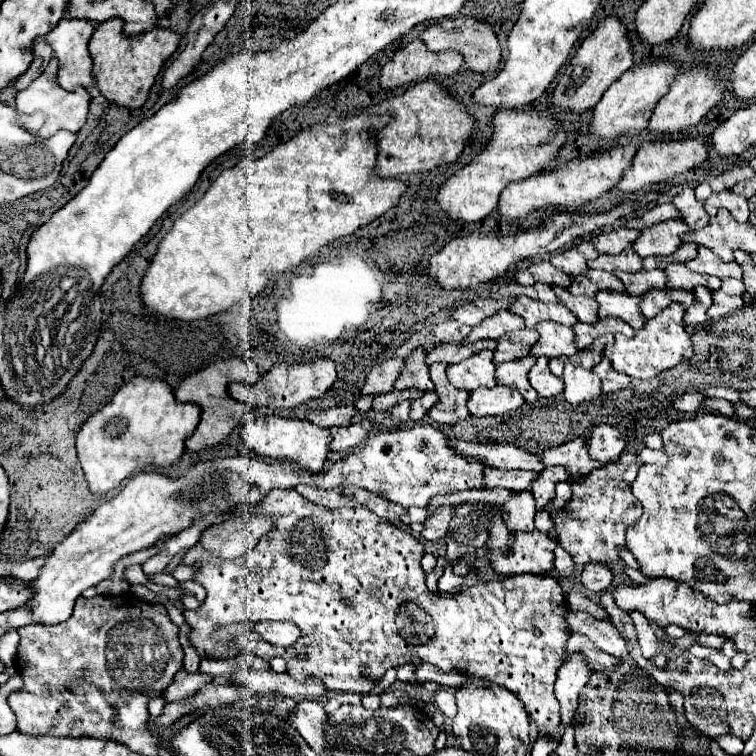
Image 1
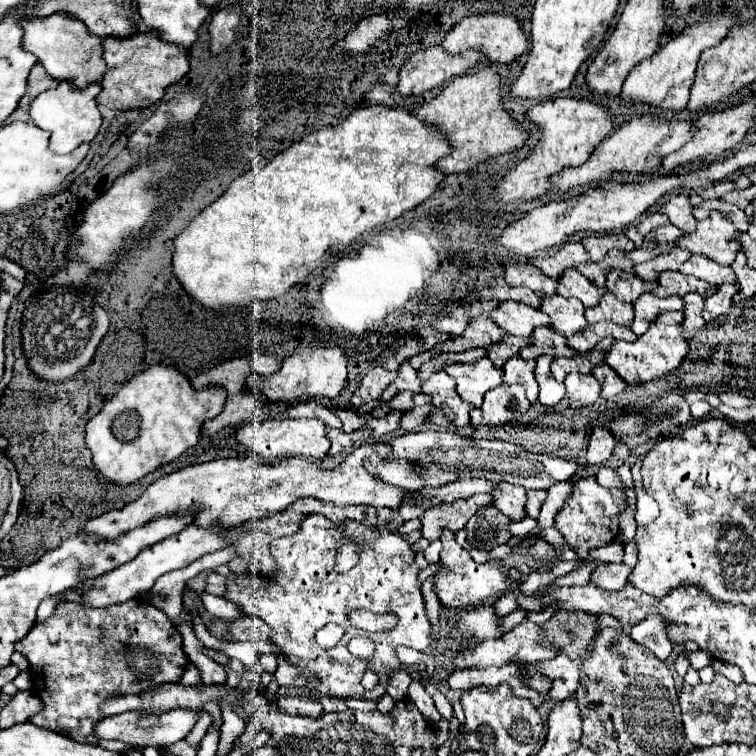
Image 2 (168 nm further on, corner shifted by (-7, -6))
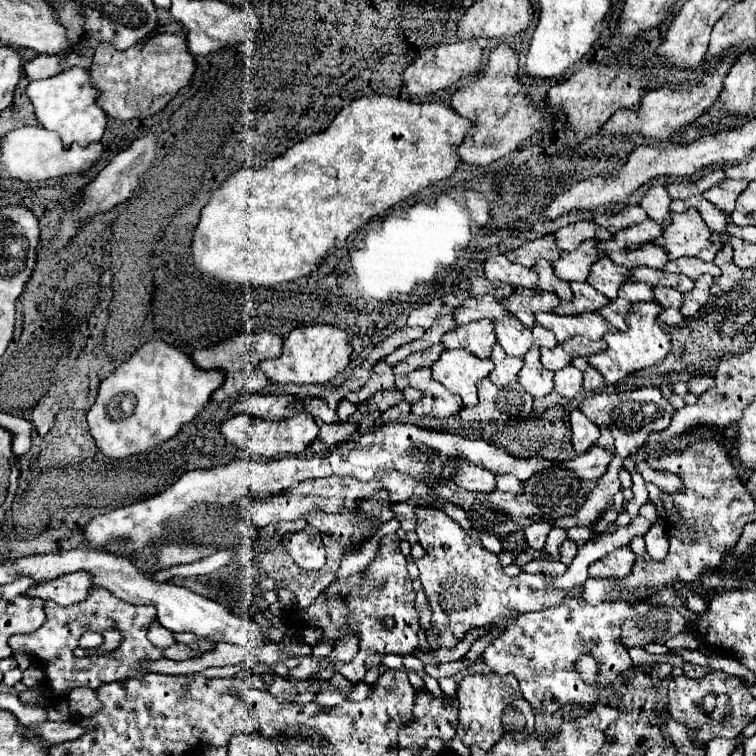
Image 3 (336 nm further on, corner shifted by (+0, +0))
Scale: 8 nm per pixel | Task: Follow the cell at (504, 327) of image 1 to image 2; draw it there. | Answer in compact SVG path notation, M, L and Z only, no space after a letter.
M476 316L476 318L470 320L470 324L466 326L466 330L460 336L452 336L448 342L434 346L426 354L416 354L408 362L414 368L418 368L422 362L426 362L428 358L442 354L442 352L462 352L462 350L468 350L468 348L488 348L488 344L496 342L502 334L504 332L500 332L496 328L496 324L492 324L488 318Z

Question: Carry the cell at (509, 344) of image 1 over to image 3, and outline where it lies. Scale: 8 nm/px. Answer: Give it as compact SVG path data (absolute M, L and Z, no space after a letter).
M479 320L467 326L459 326L453 332L447 332L441 342L445 344L445 348L463 348L477 358L489 358L493 346L497 344L497 336L493 334L493 330L493 320Z

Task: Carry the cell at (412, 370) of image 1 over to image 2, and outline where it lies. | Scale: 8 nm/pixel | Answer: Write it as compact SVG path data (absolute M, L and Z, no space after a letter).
M404 362L400 368L398 368L398 376L396 380L382 392L380 396L380 402L390 402L398 392L402 390L410 390L410 392L420 392L420 380L418 380L418 372L408 364Z

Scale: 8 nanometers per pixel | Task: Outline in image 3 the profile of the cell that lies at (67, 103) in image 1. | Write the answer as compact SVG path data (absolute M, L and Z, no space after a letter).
M71 68L53 78L33 80L27 84L25 92L35 108L37 122L47 130L57 132L61 136L65 148L71 146L73 142L87 146L91 142L101 140L101 136L105 132L105 124L107 124L107 114L95 104L99 90L91 86L91 78L89 78L87 70Z

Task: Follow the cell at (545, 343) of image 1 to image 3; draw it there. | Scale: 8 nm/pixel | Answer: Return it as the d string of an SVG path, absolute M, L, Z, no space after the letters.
M513 314L495 322L495 332L497 332L497 342L503 346L503 350L509 356L523 356L533 346L537 346L537 348L555 348L557 346L553 332L549 332L541 326L527 328L521 322L517 322L517 318L513 318Z

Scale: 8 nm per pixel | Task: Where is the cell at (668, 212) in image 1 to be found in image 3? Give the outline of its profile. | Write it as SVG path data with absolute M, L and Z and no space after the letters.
M625 206L625 208L621 208L617 214L597 214L593 220L599 224L599 226L603 226L603 228L607 228L609 232L619 232L619 230L623 230L623 228L629 228L629 226L635 226L635 224L639 224L639 222L643 222L647 216L645 216L645 210L641 210L641 206Z

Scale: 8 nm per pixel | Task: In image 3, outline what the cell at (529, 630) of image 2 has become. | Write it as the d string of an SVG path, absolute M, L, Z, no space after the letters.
M405 656L403 658L403 666L407 668L407 670L413 670L413 672L417 672L419 676L423 676L425 678L425 666L423 666L423 662L417 658L417 656Z

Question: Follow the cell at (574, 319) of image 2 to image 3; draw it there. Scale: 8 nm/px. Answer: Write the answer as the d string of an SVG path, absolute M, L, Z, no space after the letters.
M517 288L511 298L505 298L505 308L517 316L525 326L537 326L535 312L555 312L559 306L557 294L547 294L545 290L537 288Z

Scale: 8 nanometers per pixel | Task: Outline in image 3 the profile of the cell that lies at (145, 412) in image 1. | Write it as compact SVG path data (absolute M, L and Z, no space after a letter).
M151 340L101 382L95 408L87 414L89 434L97 450L111 460L147 454L177 436L187 422L193 422L221 384L221 370L199 370L177 348Z

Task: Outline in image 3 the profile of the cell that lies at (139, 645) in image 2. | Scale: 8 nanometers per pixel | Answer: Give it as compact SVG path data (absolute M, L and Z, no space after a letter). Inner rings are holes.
M93 586L93 590L89 590L89 598L77 606L65 608L65 606L57 606L55 602L45 602L43 610L47 616L45 624L31 634L15 634L13 638L9 638L9 646L13 652L31 654L35 662L43 666L45 686L49 686L49 694L53 700L69 700L69 694L77 688L97 690L99 686L109 682L145 676L149 672L143 668L143 662L153 662L163 658L163 648L151 644L147 638L147 630L157 618L153 606L133 606L119 600L109 590ZM87 630L99 634L105 630L117 630L121 634L121 644L105 656L75 658L73 650L77 648L81 634Z

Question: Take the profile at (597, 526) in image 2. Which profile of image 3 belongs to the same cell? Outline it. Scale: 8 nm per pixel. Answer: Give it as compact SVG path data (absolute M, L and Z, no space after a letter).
M643 460L635 462L635 472L637 472L637 474L641 474L645 482L653 482L653 484L657 484L661 490L675 492L675 490L681 490L681 488L683 488L681 480L679 480L675 474L653 470L653 468L649 468L649 466L647 466L647 462L643 462Z

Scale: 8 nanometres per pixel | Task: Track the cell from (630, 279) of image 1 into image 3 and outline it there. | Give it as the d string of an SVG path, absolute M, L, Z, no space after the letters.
M603 256L599 262L593 264L587 282L591 286L597 286L599 292L603 292L607 298L617 298L617 290L627 282L629 272L623 266L613 264L607 256Z

